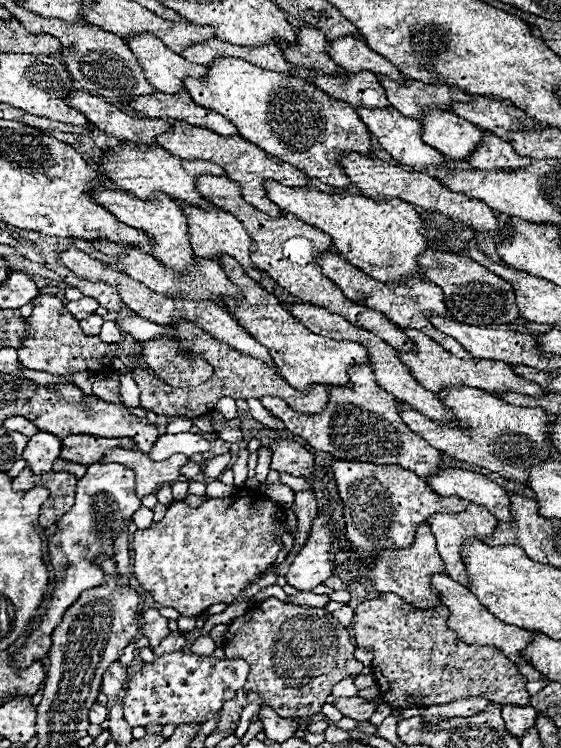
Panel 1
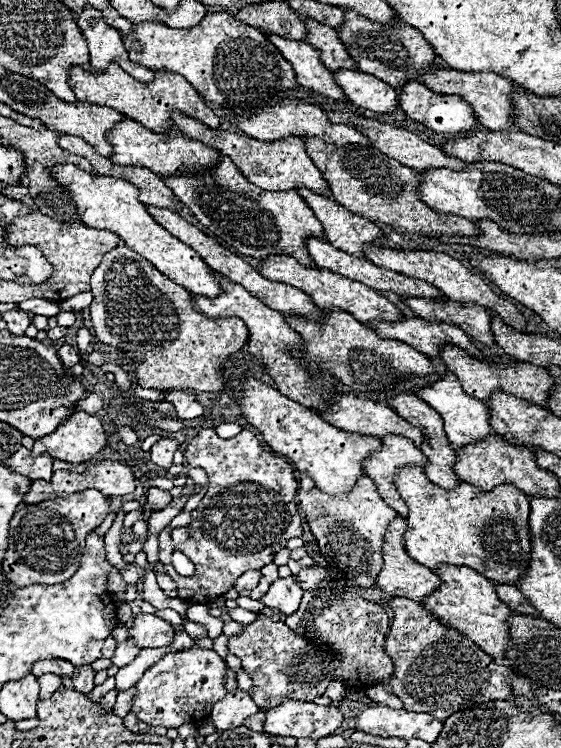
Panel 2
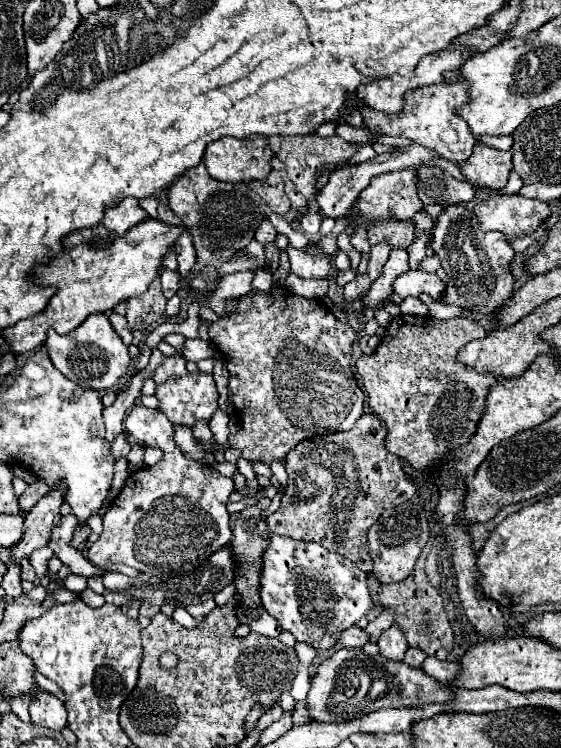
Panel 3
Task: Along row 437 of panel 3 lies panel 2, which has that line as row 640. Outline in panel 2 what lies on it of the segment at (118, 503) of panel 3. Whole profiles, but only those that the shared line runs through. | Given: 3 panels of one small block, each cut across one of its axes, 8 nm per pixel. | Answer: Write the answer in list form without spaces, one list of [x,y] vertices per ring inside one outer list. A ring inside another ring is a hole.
[[[138,614],[130,626],[130,638],[138,648],[168,648],[174,628],[154,614]]]

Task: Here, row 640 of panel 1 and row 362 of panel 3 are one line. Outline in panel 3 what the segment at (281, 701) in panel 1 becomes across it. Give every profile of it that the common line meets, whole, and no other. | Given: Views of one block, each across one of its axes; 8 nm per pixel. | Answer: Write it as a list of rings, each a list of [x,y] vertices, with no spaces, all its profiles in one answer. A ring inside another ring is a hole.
[[[274,286],[268,292],[248,292],[240,298],[236,314],[222,316],[210,326],[208,334],[230,372],[228,390],[240,418],[240,432],[230,434],[228,442],[232,448],[242,450],[242,458],[262,464],[284,462],[288,452],[300,442],[320,434],[350,430],[364,414],[364,394],[350,368],[356,334],[320,300],[300,298],[282,286]]]

